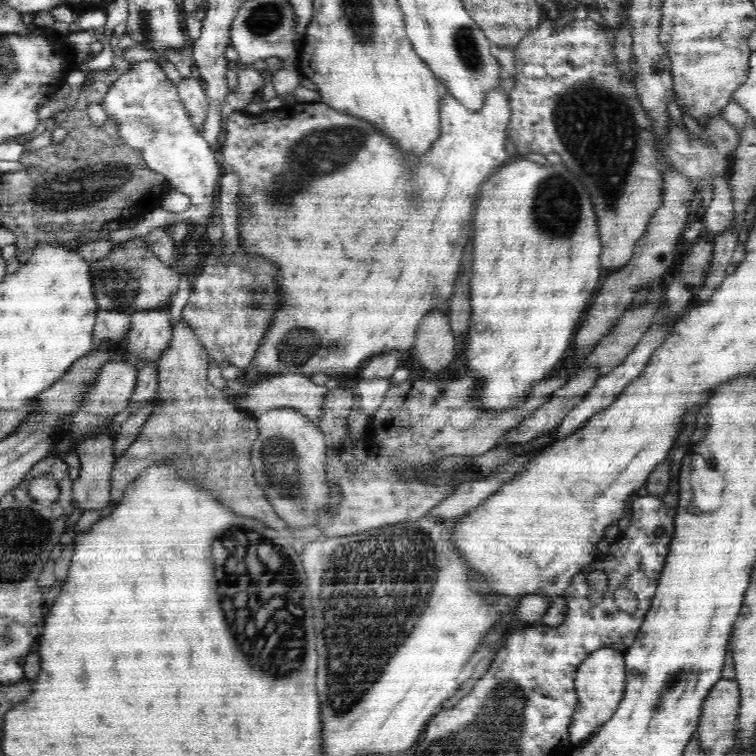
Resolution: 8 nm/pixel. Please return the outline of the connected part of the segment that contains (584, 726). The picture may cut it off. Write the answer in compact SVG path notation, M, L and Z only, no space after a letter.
M602 648L589 654L576 671L574 681L577 705L569 724L569 739L573 747L589 740L607 720L612 718L626 688L624 653Z

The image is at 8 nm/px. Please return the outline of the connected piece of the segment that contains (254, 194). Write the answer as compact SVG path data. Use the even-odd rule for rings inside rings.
M498 86L496 90L490 90L486 94L482 110L472 112L464 108L449 92L443 93L440 100L440 127L442 134L430 148L430 152L414 158L411 154L404 154L397 149L395 140L384 136L373 124L338 112L330 108L326 103L294 102L285 104L276 115L271 111L261 115L248 115L242 110L234 111L224 118L224 142L220 146L219 159L223 173L235 172L240 179L239 200L241 201L241 215L239 216L239 231L243 238L243 248L251 258L266 258L272 260L280 272L280 296L282 304L274 314L272 326L264 334L262 342L254 355L251 365L258 372L266 376L280 374L303 374L310 377L312 374L327 374L336 376L347 372L360 372L362 364L370 358L376 357L382 352L405 351L415 344L415 336L418 324L424 314L428 314L432 308L446 308L446 300L452 296L452 290L456 284L460 268L460 260L464 256L464 248L468 244L468 238L472 237L473 213L475 204L481 196L480 188L485 180L492 176L496 170L504 164L508 158L506 153L506 126L511 116L508 107L509 96ZM344 198L344 214L336 214L336 206L342 206Z

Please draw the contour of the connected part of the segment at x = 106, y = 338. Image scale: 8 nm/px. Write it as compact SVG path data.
M96 310L96 324L93 328L93 344L123 344L130 332L130 315L112 310Z

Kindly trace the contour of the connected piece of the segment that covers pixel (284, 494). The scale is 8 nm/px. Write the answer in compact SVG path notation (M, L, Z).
M293 409L268 410L256 419L259 433L251 448L251 466L255 484L262 489L266 500L274 507L274 512L286 522L290 528L305 529L312 527L318 510L328 508L330 504L330 485L326 483L327 444L324 433L307 416Z

